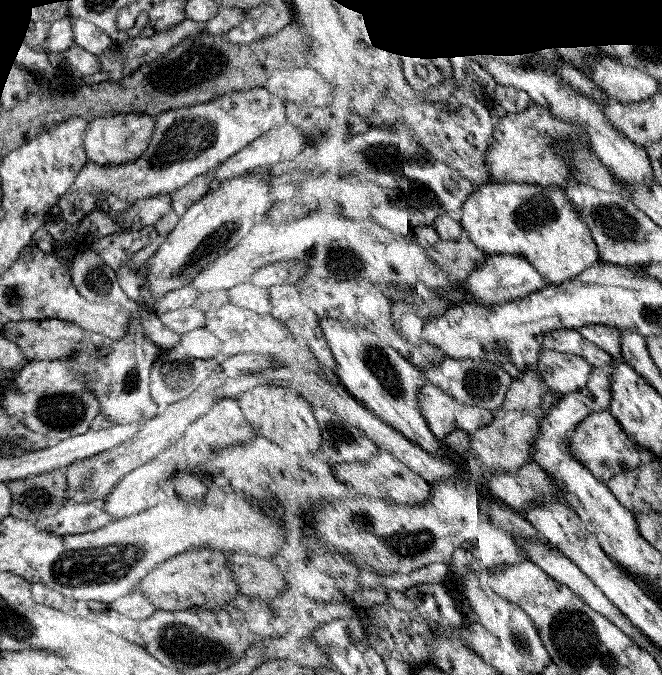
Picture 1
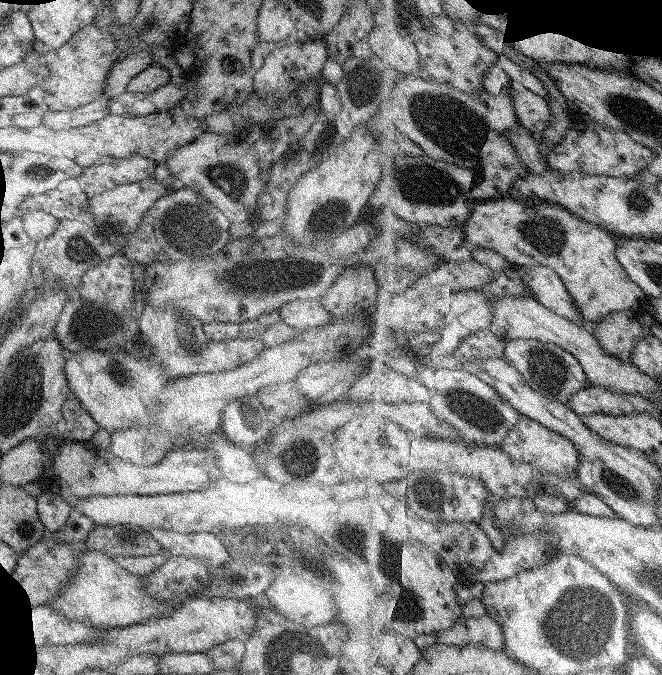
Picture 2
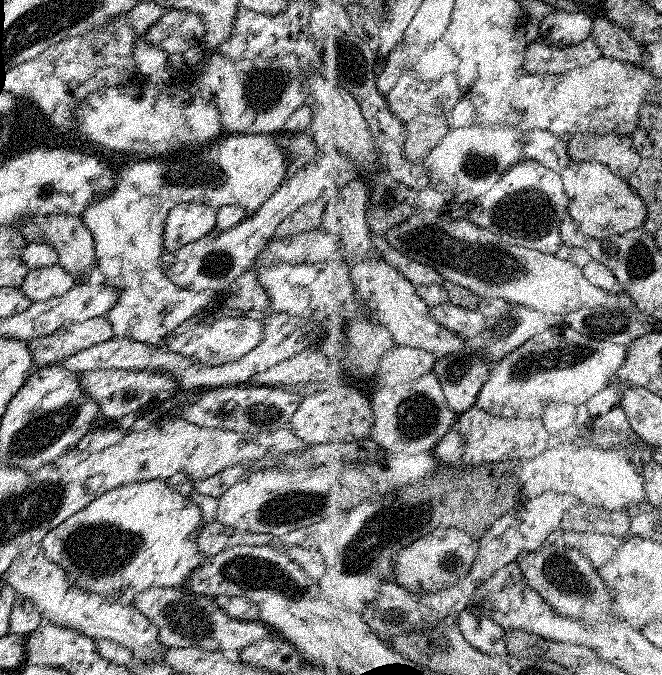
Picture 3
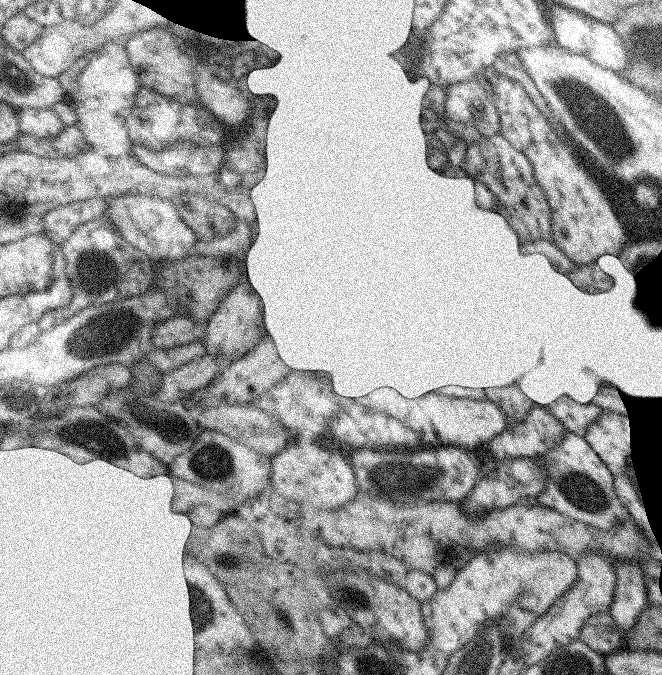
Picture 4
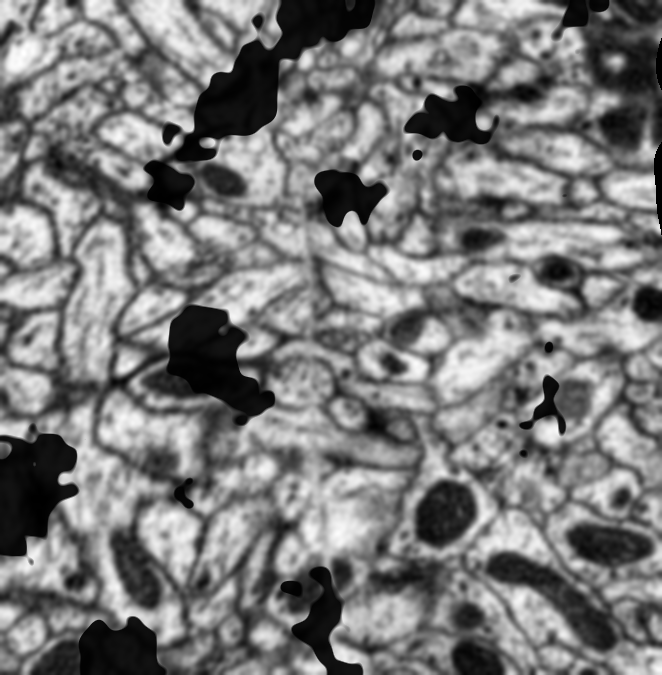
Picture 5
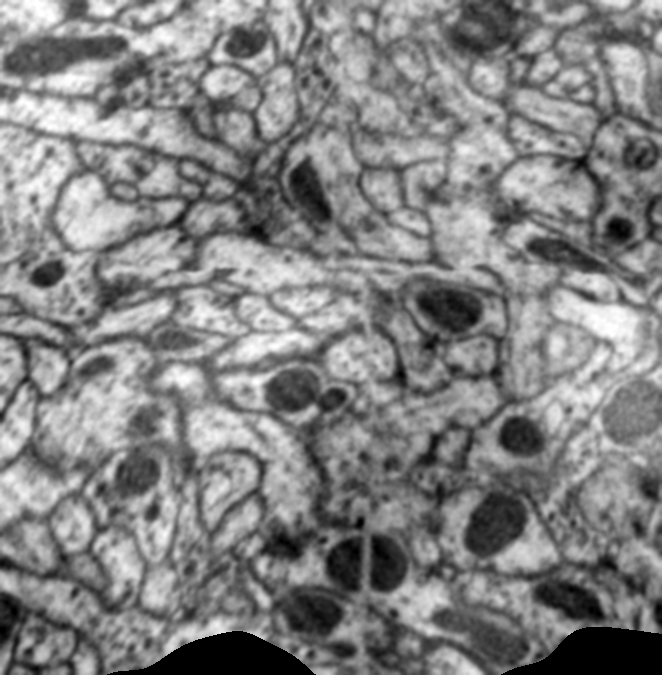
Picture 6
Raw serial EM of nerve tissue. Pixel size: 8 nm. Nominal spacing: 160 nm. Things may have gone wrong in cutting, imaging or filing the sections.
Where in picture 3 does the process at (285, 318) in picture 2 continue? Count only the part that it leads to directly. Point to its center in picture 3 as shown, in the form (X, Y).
(419, 274)

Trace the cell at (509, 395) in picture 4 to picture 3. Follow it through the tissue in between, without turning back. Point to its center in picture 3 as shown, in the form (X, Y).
(127, 236)

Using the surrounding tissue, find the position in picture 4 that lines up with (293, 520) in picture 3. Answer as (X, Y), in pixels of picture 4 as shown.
(347, 606)

